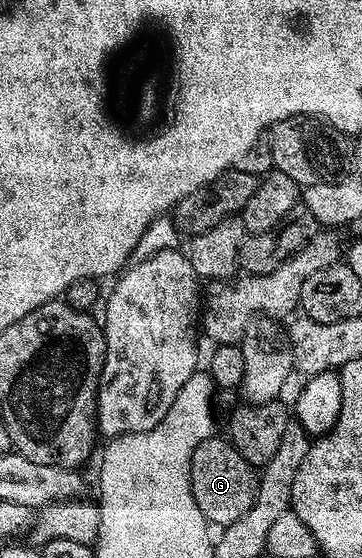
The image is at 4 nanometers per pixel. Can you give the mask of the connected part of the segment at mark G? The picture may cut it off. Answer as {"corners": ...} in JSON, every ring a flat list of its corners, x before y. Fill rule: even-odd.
{"corners":[[213,435,194,447,194,455,190,459,192,494,194,503,198,503,198,511,202,511,209,526,223,527,242,519,256,501,257,480,253,466,242,459,231,440,224,438,223,441,219,435]]}

